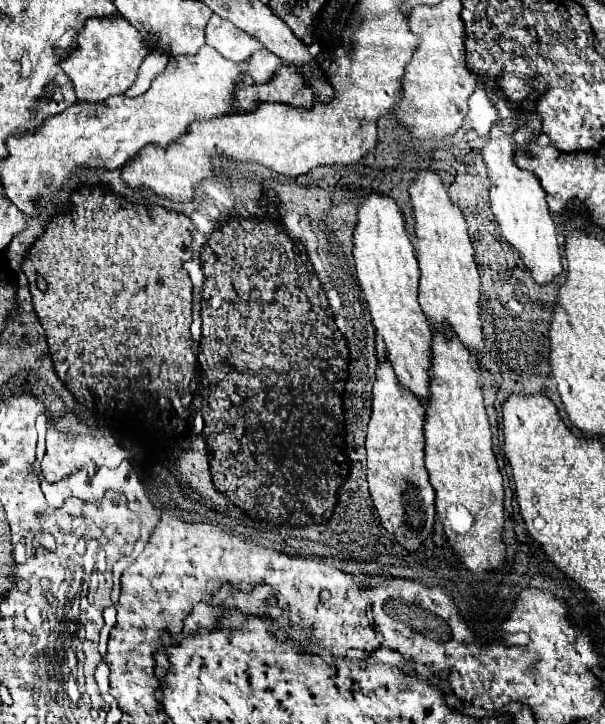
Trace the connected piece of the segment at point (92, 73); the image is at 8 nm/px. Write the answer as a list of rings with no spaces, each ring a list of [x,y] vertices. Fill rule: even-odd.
[[[123,15],[105,19],[93,17],[85,21],[85,29],[77,33],[77,47],[61,61],[61,69],[71,79],[75,95],[81,101],[105,101],[111,95],[123,95],[135,83],[139,67],[149,51],[151,47],[141,33]]]

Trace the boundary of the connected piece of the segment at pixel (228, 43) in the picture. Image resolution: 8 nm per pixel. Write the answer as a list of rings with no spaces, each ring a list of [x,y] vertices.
[[[213,15],[205,27],[207,43],[217,49],[225,59],[245,61],[253,51],[261,47],[259,41],[253,41],[245,31],[237,29],[229,20]]]

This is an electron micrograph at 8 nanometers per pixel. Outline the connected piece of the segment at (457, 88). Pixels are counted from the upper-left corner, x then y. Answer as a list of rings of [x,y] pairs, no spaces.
[[[441,1],[439,5],[421,5],[409,13],[409,27],[421,37],[419,47],[415,49],[409,65],[403,75],[403,99],[395,109],[395,115],[401,125],[405,125],[415,139],[441,139],[445,135],[453,135],[467,115],[469,95],[475,91],[477,75],[469,73],[465,65],[465,25],[461,21],[461,1]]]

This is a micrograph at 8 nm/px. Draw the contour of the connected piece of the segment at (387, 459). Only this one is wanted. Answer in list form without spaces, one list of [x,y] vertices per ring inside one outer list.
[[[377,359],[373,381],[373,409],[367,449],[367,481],[373,505],[383,527],[409,551],[415,551],[421,541],[433,531],[435,521],[435,491],[429,483],[424,462],[425,439],[423,425],[425,406],[415,393],[401,387],[389,359]]]

